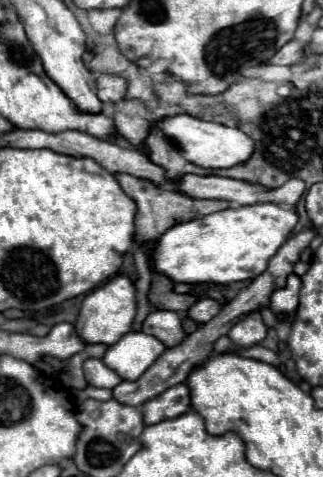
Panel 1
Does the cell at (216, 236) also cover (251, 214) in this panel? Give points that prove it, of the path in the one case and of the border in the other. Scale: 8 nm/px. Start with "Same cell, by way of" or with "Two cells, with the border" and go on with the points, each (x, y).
Same cell, by way of (242, 225)

